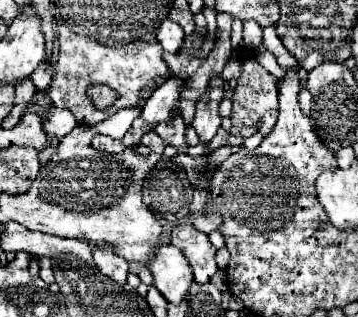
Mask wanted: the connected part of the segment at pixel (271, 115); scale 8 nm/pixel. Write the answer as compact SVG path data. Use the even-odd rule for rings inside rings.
M241 48L237 58L241 58L241 76L237 78L237 86L235 86L235 92L231 96L231 102L233 102L233 110L231 110L231 134L235 136L251 136L255 132L267 136L273 126L275 126L275 118L279 116L279 90L275 86L277 78L273 74L269 74L257 60L255 60L255 52L253 50L247 50L247 48Z

